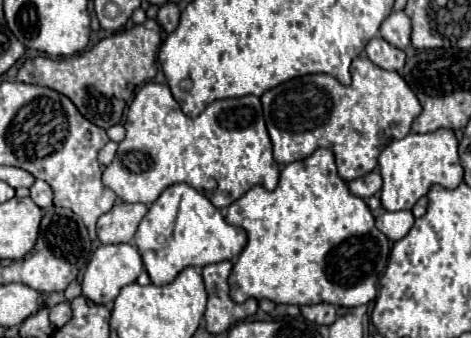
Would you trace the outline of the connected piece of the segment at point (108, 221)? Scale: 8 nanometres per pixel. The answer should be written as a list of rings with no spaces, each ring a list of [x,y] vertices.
[[[119,203],[99,217],[97,235],[101,243],[129,243],[135,237],[139,221],[145,217],[143,203]]]

